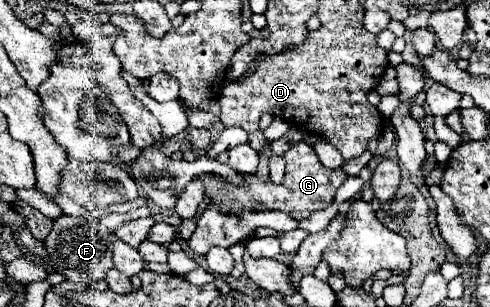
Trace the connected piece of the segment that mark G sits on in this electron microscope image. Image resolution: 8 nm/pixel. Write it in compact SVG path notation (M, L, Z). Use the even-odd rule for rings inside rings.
M300 140L286 152L286 174L280 184L274 184L272 180L260 180L256 174L244 174L242 184L234 184L218 174L200 174L204 188L210 196L208 204L216 204L220 212L228 214L240 214L242 210L248 212L262 212L262 210L280 210L290 214L296 220L308 218L316 210L324 210L334 202L338 186L348 178L342 168L330 170L326 168L314 148Z

